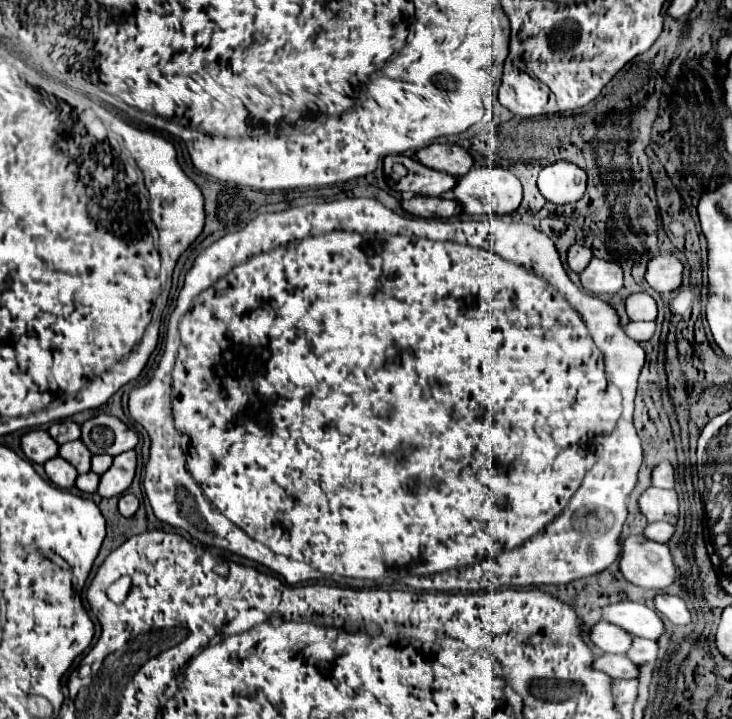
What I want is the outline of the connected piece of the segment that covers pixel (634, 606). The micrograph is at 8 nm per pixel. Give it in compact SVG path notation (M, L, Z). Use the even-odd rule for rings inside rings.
M621 601L603 607L603 619L623 627L627 633L635 637L653 639L653 641L657 641L665 631L665 625L655 609L631 601Z

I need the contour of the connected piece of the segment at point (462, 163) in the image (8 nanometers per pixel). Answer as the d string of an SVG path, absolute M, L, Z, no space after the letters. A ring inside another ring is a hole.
M433 143L417 151L417 161L429 169L461 179L473 165L469 151L451 143Z

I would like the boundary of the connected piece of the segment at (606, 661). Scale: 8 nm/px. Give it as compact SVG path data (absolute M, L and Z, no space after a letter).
M601 655L595 659L593 667L615 679L637 679L639 677L639 665L635 665L627 655Z

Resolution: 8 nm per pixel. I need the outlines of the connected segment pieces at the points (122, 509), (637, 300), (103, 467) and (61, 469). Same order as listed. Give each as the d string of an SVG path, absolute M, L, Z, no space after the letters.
M131 493L121 495L121 499L119 499L119 513L121 513L123 517L131 517L131 515L135 515L137 507L139 507L139 501L137 501L135 495L131 495Z
M635 293L627 297L627 313L631 321L655 321L657 319L657 303L647 293Z
M93 455L93 461L91 461L91 471L97 473L97 475L103 475L113 463L113 457L111 455Z
M53 457L53 459L49 459L47 463L45 463L45 471L47 471L47 475L49 475L49 479L57 485L57 487L61 487L61 489L69 489L69 487L73 487L75 485L75 479L77 479L77 469L71 465L71 463L67 463L63 457Z

